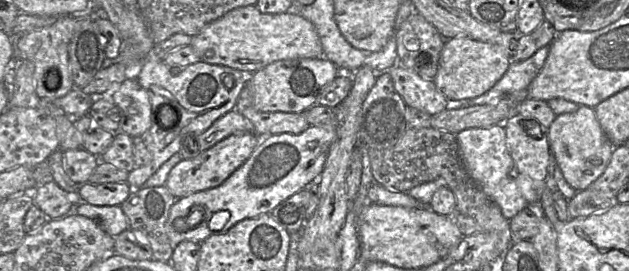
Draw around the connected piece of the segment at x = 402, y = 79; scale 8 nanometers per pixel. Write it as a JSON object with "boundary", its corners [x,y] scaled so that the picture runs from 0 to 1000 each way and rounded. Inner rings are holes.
{"boundary":[[[628,240],[618,262],[628,332],[647,391],[685,428],[711,399],[712,365],[688,295],[672,292],[658,262],[638,240]]]}

